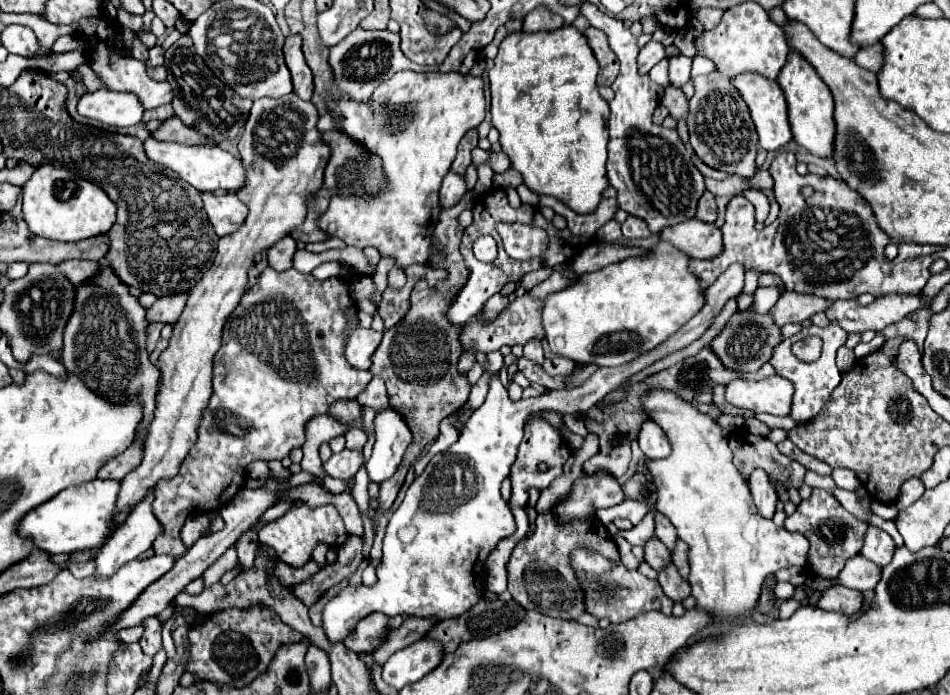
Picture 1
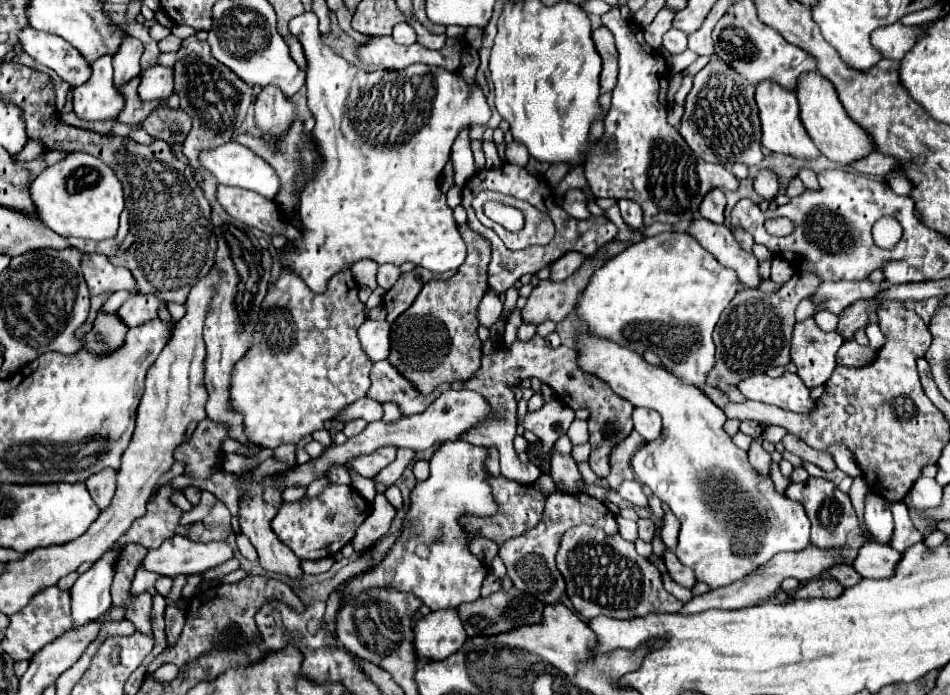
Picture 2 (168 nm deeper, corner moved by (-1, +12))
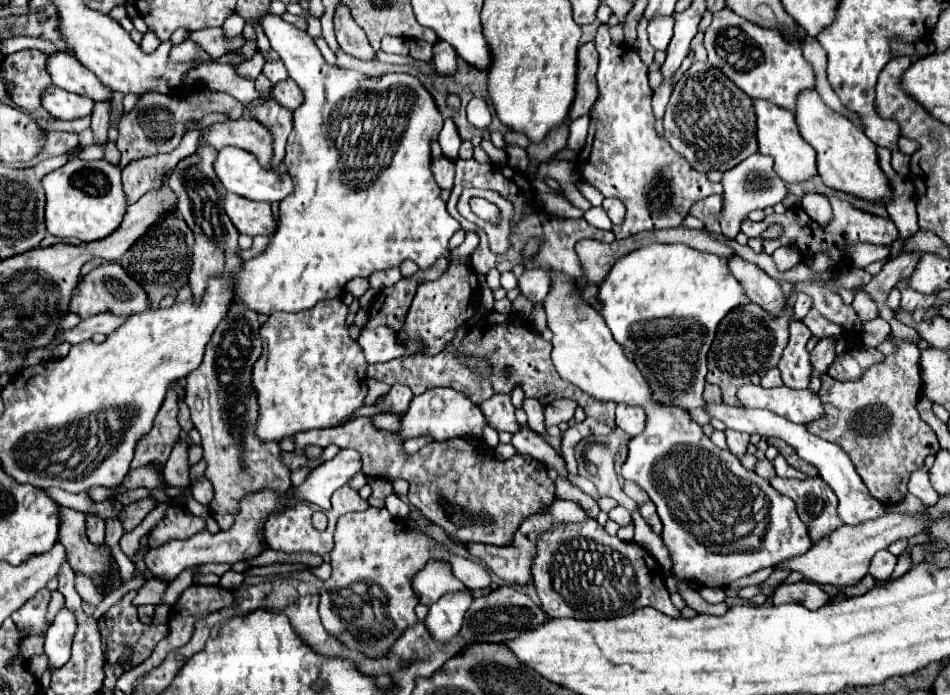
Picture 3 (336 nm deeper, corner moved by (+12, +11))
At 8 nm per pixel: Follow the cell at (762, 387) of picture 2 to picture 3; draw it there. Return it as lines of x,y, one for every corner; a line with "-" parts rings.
743,385
737,391
737,399
745,407
769,409
793,423
809,423
823,415
823,407
817,399
817,393
809,389
797,391
785,385
773,389
765,389
761,385

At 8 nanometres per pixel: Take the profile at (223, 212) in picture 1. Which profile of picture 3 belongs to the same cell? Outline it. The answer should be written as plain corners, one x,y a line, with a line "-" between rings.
227,193
225,211
239,233
255,237
255,235
271,235
275,229
275,221
273,221
269,203
257,203
241,195

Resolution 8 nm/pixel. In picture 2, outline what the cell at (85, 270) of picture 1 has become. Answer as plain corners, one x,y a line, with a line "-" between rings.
86,254
82,258
82,270
92,296
96,294
112,294
118,290
138,292
134,276
126,268
116,268
102,254

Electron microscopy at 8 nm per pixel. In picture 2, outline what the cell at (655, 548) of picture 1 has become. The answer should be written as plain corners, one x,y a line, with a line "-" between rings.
638,520
638,532
644,542
652,542
652,536
654,536
652,520

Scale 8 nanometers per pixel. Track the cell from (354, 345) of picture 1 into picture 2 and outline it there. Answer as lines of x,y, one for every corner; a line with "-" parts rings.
366,320
358,330
358,338
362,342
364,352
368,354
368,358
372,362
388,358
388,354
390,354
390,324
386,320
384,322

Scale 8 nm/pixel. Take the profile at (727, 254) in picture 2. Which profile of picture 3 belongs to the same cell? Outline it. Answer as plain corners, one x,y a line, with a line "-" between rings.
739,255
727,257
729,271
735,275
735,279
741,283
747,299
753,303
765,307
771,315
779,315
787,297
781,293
775,279
771,279
765,271
761,271
755,263
749,263
741,259

